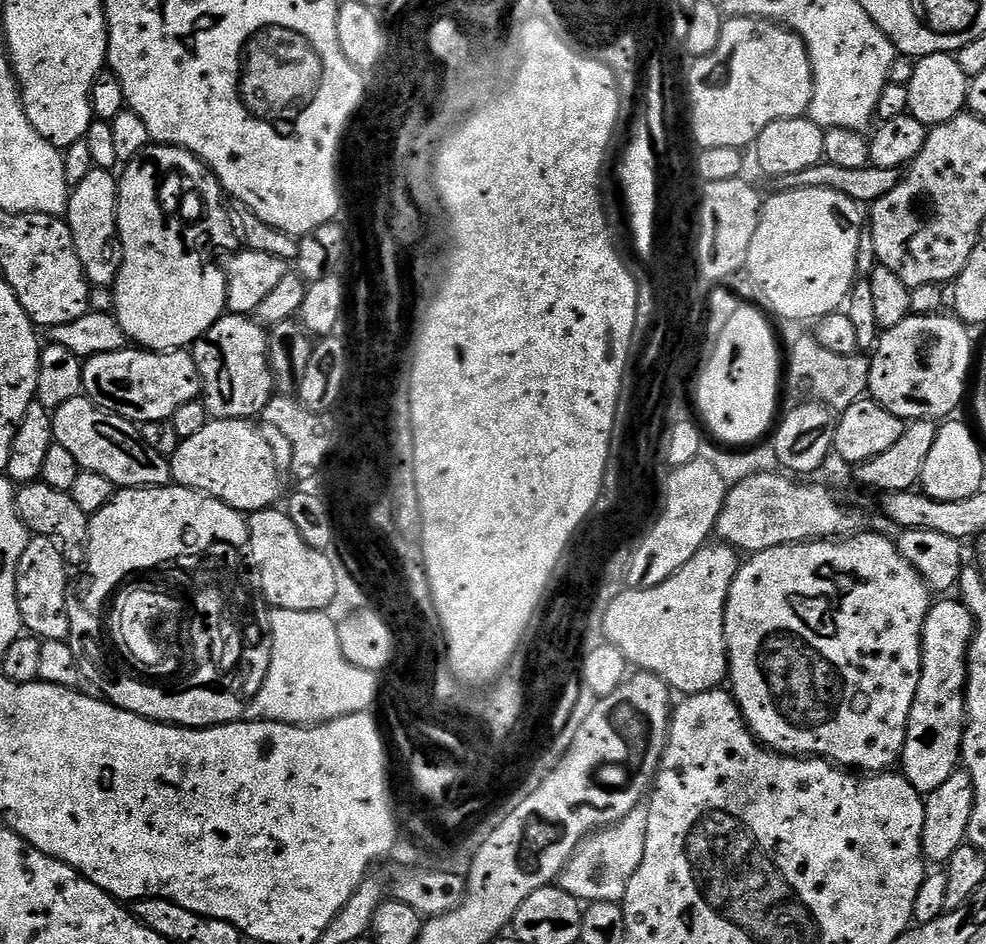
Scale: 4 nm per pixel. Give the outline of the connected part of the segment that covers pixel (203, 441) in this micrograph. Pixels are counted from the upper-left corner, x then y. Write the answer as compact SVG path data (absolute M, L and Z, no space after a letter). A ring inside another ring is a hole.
M209 419L206 426L202 426L202 430L199 434L194 434L194 438L186 438L180 441L178 450L170 458L172 465L172 479L179 487L189 488L195 492L204 492L208 496L218 498L222 502L226 502L226 506L230 506L234 510L245 514L251 514L253 512L261 512L264 508L271 508L277 502L276 499L280 496L280 480L276 477L276 456L272 453L272 444L255 428L255 423L252 420L213 420Z

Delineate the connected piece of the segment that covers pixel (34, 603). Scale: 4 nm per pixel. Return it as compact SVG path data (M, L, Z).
M33 535L29 539L26 550L22 550L22 558L18 562L18 570L16 571L16 597L18 598L18 610L20 611L20 617L24 623L24 628L27 629L31 635L39 638L41 641L45 640L67 640L70 634L70 618L68 617L68 593L70 591L70 580L68 584L68 568L64 565L64 556L62 553L61 545L57 541L51 540L49 536L37 536Z

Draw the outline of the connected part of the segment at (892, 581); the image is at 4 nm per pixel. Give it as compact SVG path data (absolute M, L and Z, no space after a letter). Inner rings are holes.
M875 530L861 532L858 536L808 540L804 544L774 546L770 550L751 553L741 563L730 586L724 621L728 643L730 691L736 697L736 705L744 715L744 721L748 723L753 736L764 747L786 756L823 758L837 766L859 770L864 774L883 774L895 769L904 755L910 710L914 706L914 694L918 694L924 623L933 603L934 596L927 582L921 578L918 570L914 570L914 566L910 566L910 562L906 562L906 558L902 558L896 548L896 540L893 537L879 536Z

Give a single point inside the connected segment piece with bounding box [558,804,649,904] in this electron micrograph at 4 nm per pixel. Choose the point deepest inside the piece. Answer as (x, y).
(602, 867)

